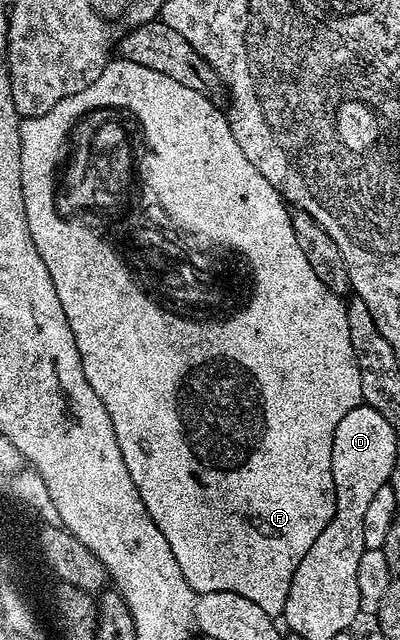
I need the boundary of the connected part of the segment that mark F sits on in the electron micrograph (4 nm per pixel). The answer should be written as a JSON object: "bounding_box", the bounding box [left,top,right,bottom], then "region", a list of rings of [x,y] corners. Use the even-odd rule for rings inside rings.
{"bounding_box":[20,57,362,617],"region":[[[121,57],[113,58],[102,69],[98,81],[86,85],[82,93],[74,93],[50,113],[42,113],[42,117],[23,120],[20,124],[20,197],[22,210],[26,213],[28,236],[34,241],[36,257],[50,269],[52,291],[58,293],[60,313],[66,317],[68,330],[74,333],[78,361],[82,365],[84,379],[90,381],[92,394],[98,396],[100,403],[106,405],[108,425],[114,429],[116,449],[122,455],[124,467],[130,471],[130,481],[134,490],[140,494],[140,505],[146,509],[149,520],[162,533],[164,546],[170,549],[172,561],[178,565],[180,578],[186,581],[190,589],[202,595],[240,595],[244,602],[258,605],[262,613],[270,617],[283,616],[287,593],[290,591],[291,578],[294,577],[302,557],[308,553],[315,538],[322,533],[331,518],[334,517],[335,487],[331,479],[331,443],[335,426],[346,413],[362,403],[360,398],[360,374],[354,357],[354,349],[350,345],[350,333],[346,321],[346,303],[336,295],[318,277],[314,277],[314,269],[306,262],[302,249],[298,249],[298,241],[294,241],[292,216],[285,200],[246,161],[246,153],[238,149],[238,141],[234,141],[232,130],[228,128],[227,118],[216,112],[217,104],[208,96],[194,89],[180,85],[163,73],[146,69],[143,65]],[[104,105],[104,127],[108,125],[124,125],[124,149],[128,159],[142,159],[140,171],[128,171],[128,181],[122,193],[112,195],[110,187],[104,191],[104,201],[98,197],[76,197],[76,203],[90,205],[52,205],[51,182],[52,167],[60,151],[64,131],[72,131],[72,121],[84,109],[102,111]],[[138,225],[144,229],[162,227],[176,229],[184,227],[202,243],[221,243],[240,248],[244,255],[238,257],[228,285],[220,285],[220,291],[210,291],[196,275],[190,275],[182,285],[172,285],[164,277],[160,283],[148,289],[146,281],[134,281],[126,272],[126,255],[134,253],[134,241],[138,239]]]}

